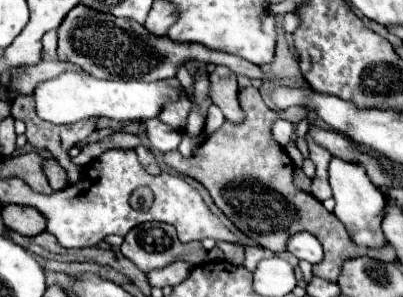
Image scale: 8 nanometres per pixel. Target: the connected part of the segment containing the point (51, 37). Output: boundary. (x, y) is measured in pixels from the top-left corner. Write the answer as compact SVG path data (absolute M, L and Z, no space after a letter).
M54 30L48 32L48 34L42 38L42 42L44 42L44 54L46 54L50 60L58 60L58 56L56 56L56 32L54 32Z

